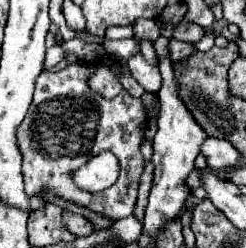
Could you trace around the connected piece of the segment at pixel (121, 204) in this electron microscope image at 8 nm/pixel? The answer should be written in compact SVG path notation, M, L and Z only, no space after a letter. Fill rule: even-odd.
M71 63L67 67L63 67L61 71L49 73L43 71L37 77L35 83L35 95L33 95L33 103L31 109L27 113L27 117L23 119L23 125L19 125L19 149L23 153L23 177L25 177L25 193L27 197L39 195L43 189L51 189L55 193L59 193L59 197L67 199L67 201L75 201L79 205L89 207L91 211L111 217L113 221L129 217L133 213L135 201L137 201L137 187L139 187L139 177L143 173L143 155L139 151L141 143L143 143L143 131L145 131L145 123L147 123L147 113L143 109L143 101L137 97L131 97L127 91L121 91L119 95L115 95L113 99L105 99L99 93L93 93L89 89L89 79L93 77L93 73L97 71L95 65L87 65L87 63ZM101 151L111 151L121 165L121 173L117 183L111 189L99 191L99 193L89 193L79 189L73 179L71 173L79 167L85 165L85 159L91 159L95 155L99 155Z

